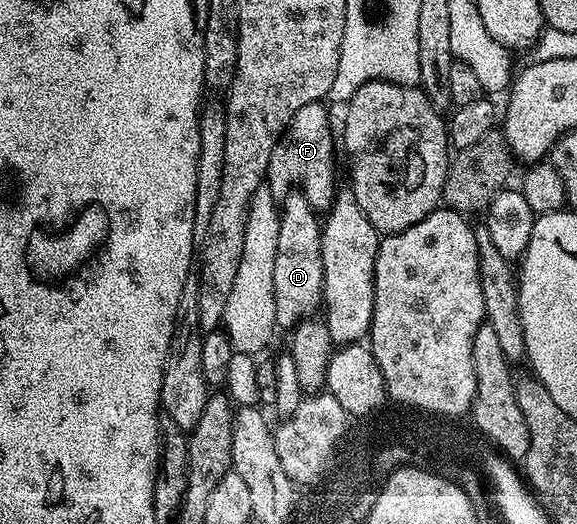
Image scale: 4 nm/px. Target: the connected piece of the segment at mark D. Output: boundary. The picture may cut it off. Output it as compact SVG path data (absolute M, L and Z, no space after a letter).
M299 192L286 194L279 210L279 248L275 248L275 316L278 327L292 328L306 318L314 317L325 301L321 222L318 211Z

